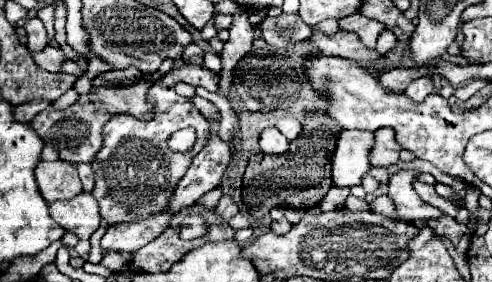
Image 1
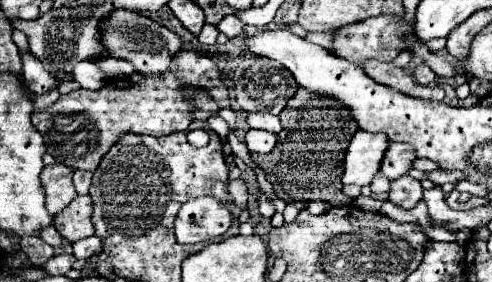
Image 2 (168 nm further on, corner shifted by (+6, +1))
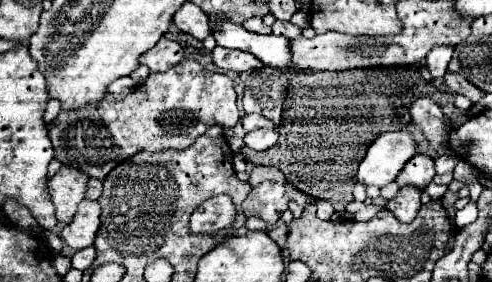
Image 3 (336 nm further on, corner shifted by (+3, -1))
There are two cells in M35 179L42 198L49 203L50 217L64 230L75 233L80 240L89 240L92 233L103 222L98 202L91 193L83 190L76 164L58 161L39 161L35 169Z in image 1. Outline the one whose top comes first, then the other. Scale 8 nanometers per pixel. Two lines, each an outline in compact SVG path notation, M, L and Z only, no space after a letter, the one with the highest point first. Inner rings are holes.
M39 161L35 179L42 198L47 203L63 201L80 194L83 190L76 164L58 161Z
M84 190L70 199L50 203L49 213L56 224L75 233L80 240L89 240L103 222L98 202Z

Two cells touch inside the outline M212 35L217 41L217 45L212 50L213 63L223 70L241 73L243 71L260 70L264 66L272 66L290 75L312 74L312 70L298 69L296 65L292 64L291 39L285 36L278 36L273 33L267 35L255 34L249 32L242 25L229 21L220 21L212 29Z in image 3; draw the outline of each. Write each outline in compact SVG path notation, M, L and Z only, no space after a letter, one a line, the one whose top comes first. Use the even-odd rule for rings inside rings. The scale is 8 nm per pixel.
M220 21L212 35L222 48L242 50L255 56L264 66L274 67L290 75L312 74L312 70L298 69L292 64L291 39L273 33L267 35L249 32L242 25Z
M216 45L212 50L212 59L215 66L226 71L241 73L243 71L260 70L264 67L262 62L242 50L232 48L222 48Z

